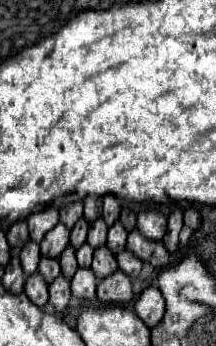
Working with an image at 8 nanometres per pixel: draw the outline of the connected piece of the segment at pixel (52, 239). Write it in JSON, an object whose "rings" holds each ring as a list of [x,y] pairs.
{"rings":[[[58,224],[54,230],[50,230],[46,234],[46,238],[42,240],[40,248],[44,256],[54,256],[56,260],[60,258],[60,254],[64,252],[64,248],[68,246],[68,228],[64,224]]]}

